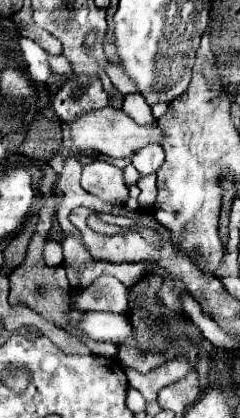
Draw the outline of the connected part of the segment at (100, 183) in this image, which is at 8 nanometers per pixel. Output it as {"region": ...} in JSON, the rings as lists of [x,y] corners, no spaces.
{"region":[[[93,159],[91,163],[87,163],[83,167],[81,185],[89,193],[93,193],[105,201],[113,201],[113,199],[125,201],[129,195],[121,169],[107,161],[101,161],[101,159]]]}

